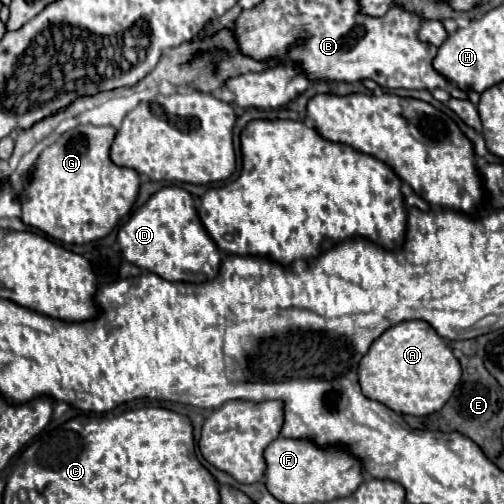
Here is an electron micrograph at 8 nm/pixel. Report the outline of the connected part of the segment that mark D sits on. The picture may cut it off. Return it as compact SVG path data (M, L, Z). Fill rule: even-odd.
M165 186L155 192L119 228L117 240L121 244L123 256L129 262L149 272L155 272L165 280L205 282L215 278L219 272L219 248L203 228L195 210L193 196L179 186Z

